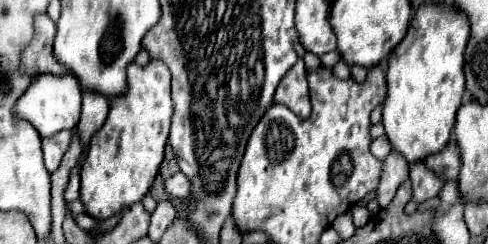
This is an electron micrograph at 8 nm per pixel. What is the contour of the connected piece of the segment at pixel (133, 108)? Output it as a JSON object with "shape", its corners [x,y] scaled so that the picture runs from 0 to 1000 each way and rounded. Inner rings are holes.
{"shape":[[[307,250],[299,275],[270,258],[262,275],[262,381],[225,406],[221,488],[189,561],[176,660],[164,693],[164,816],[184,889],[213,906],[266,832],[295,816],[336,652],[348,496],[352,398],[344,275],[328,250]]]}

